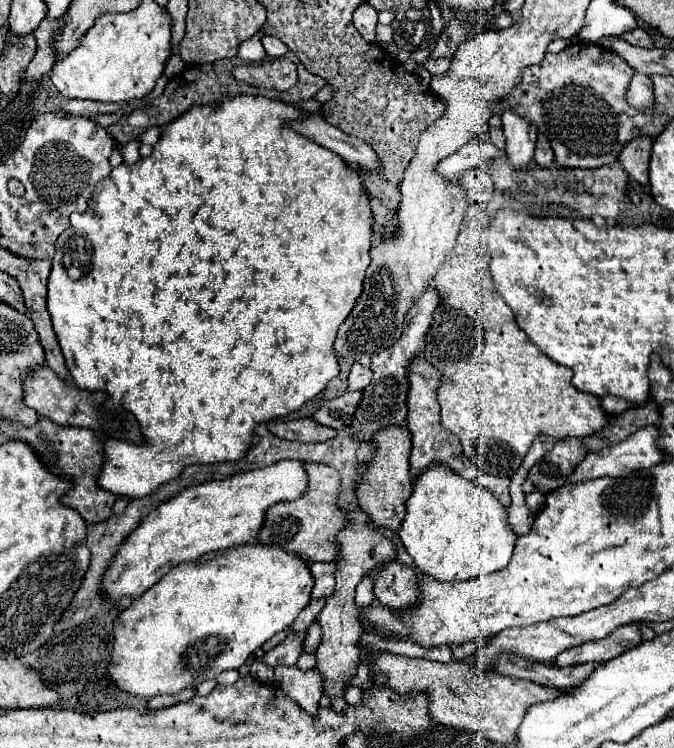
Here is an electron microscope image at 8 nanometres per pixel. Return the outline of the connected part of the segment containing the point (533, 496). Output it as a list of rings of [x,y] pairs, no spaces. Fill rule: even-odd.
[[[539,491],[526,494],[525,500],[532,514],[539,512],[545,505],[545,495],[543,495],[543,493],[539,495]]]

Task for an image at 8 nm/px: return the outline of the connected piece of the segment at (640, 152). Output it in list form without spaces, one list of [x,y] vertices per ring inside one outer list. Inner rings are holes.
[[[635,137],[635,141],[629,141],[629,145],[619,155],[625,171],[641,185],[649,183],[649,171],[647,169],[649,169],[651,147],[653,147],[651,137]]]

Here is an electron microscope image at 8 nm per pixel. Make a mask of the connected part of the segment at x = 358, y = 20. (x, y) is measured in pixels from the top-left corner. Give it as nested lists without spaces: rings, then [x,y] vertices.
[[[367,3],[359,5],[359,7],[355,9],[355,13],[353,13],[353,25],[355,25],[357,31],[363,35],[365,41],[373,43],[373,41],[375,41],[377,11],[375,11],[371,5],[367,5]]]

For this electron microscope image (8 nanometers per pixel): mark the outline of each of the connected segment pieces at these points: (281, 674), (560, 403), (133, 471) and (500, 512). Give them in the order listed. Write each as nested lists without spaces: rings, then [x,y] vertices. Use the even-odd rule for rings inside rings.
[[[277,665],[275,667],[275,683],[307,713],[315,713],[319,707],[319,699],[323,693],[323,677],[315,673],[315,669],[303,671],[297,665]]]
[[[489,163],[465,171],[459,183],[467,191],[469,209],[465,213],[457,245],[447,255],[445,263],[437,271],[433,285],[439,289],[441,305],[435,311],[435,321],[427,333],[425,357],[427,361],[443,373],[443,385],[439,387],[439,405],[441,405],[441,425],[455,435],[459,435],[463,453],[469,457],[473,465],[479,467],[481,473],[491,475],[513,475],[527,455],[531,443],[537,435],[547,435],[553,439],[565,437],[587,437],[599,433],[609,417],[603,413],[601,399],[595,395],[587,395],[571,385],[571,369],[551,361],[529,337],[519,329],[513,311],[495,291],[491,275],[489,275],[489,253],[487,245],[481,243],[477,223],[487,223],[487,203],[493,195],[493,181],[489,177]]]
[[[233,97],[233,99],[225,99],[221,103],[221,107],[213,109],[213,107],[193,107],[191,111],[187,111],[185,115],[181,115],[177,121],[169,123],[163,127],[163,135],[161,139],[153,145],[153,151],[151,155],[147,157],[141,157],[137,163],[133,165],[127,165],[127,163],[121,163],[119,167],[115,167],[109,177],[105,177],[103,181],[99,181],[95,185],[95,191],[93,191],[93,197],[89,201],[89,207],[83,215],[77,215],[73,213],[71,215],[71,227],[59,235],[57,239],[57,251],[55,251],[55,257],[53,257],[53,267],[51,267],[51,275],[49,275],[49,285],[47,285],[47,309],[49,309],[49,315],[51,315],[51,323],[53,323],[53,331],[57,335],[57,341],[61,345],[61,351],[63,351],[63,357],[65,357],[65,365],[75,381],[77,387],[83,387],[83,389],[89,389],[89,391],[103,391],[103,393],[109,393],[107,401],[101,405],[101,411],[107,419],[121,419],[125,413],[131,413],[137,423],[139,423],[139,429],[143,433],[143,445],[135,445],[133,441],[123,441],[123,439],[117,439],[117,437],[111,437],[105,433],[105,439],[103,439],[103,447],[105,447],[105,453],[103,453],[103,469],[97,477],[97,485],[101,489],[107,489],[109,493],[115,493],[119,497],[127,497],[127,499],[143,499],[147,497],[149,493],[153,493],[159,485],[175,479],[187,465],[209,465],[209,463],[223,463],[223,461],[237,461],[237,459],[243,459],[251,447],[251,437],[253,437],[253,431],[259,423],[267,423],[271,419],[279,419],[279,417],[285,417],[293,411],[297,411],[301,405],[305,405],[309,399],[313,399],[315,395],[319,395],[327,383],[339,375],[339,361],[335,357],[335,351],[333,351],[333,343],[335,343],[335,337],[337,337],[337,329],[339,325],[349,317],[357,297],[361,295],[361,289],[363,289],[363,279],[365,279],[365,271],[371,263],[371,257],[369,257],[369,249],[371,249],[371,209],[369,209],[369,199],[367,195],[363,193],[363,185],[361,185],[361,179],[359,175],[347,167],[347,163],[343,159],[337,157],[337,153],[331,153],[329,149],[323,149],[321,145],[301,137],[299,133],[295,133],[291,127],[289,127],[289,121],[299,117],[301,111],[291,107],[291,105],[285,105],[281,101],[275,101],[275,99],[267,99],[267,97]]]
[[[431,465],[415,481],[405,507],[407,513],[399,537],[421,573],[437,581],[465,581],[509,565],[517,535],[509,525],[507,511],[491,491],[481,489],[443,465]]]

